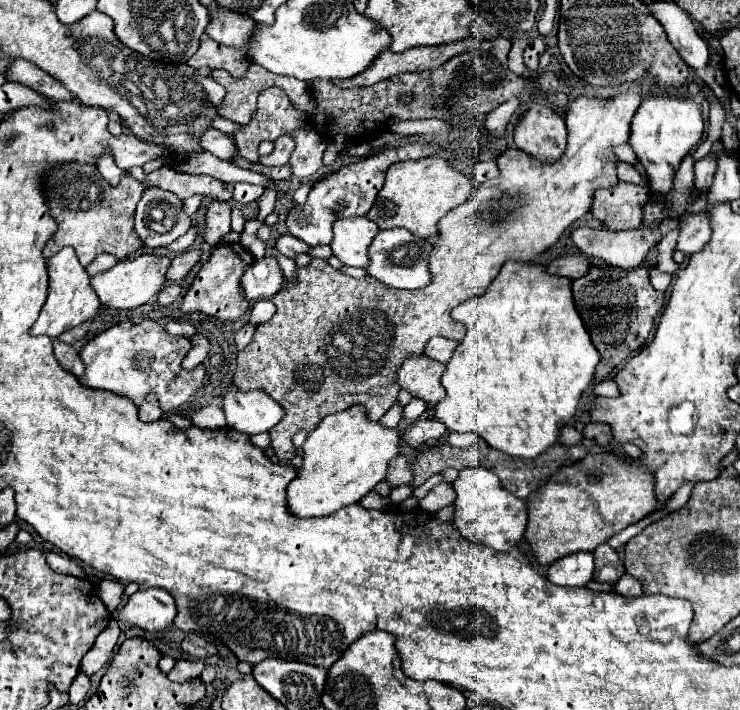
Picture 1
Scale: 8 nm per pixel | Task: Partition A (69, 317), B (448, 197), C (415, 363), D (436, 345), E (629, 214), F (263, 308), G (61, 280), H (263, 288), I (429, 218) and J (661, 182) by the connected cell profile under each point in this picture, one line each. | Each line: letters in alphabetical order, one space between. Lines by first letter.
A G
B I
C
D
E
F
H
J

